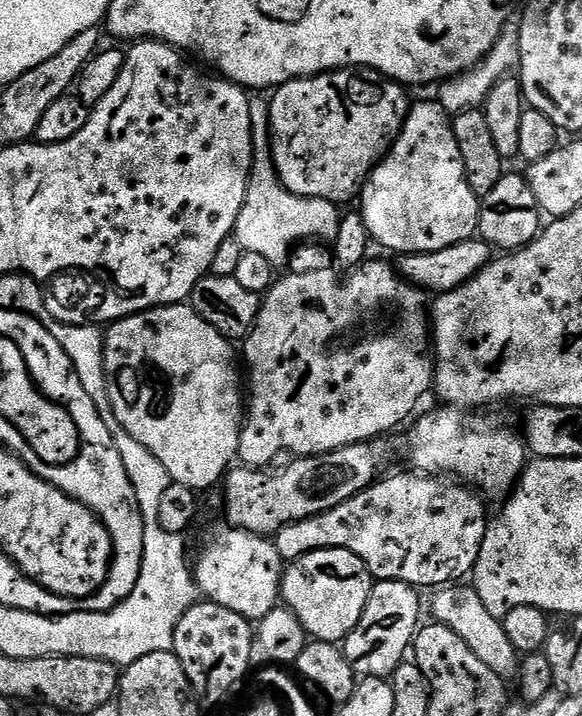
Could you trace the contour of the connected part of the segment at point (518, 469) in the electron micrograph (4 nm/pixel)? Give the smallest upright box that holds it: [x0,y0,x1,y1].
[408,406,526,502]

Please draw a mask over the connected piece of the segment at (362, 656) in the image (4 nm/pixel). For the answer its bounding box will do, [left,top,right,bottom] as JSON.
[342,580,421,680]

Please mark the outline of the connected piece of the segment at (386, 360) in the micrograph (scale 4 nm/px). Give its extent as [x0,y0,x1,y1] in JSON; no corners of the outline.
[238,258,434,470]

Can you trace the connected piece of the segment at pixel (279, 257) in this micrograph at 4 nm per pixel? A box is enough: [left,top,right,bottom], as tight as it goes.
[234,94,342,270]

